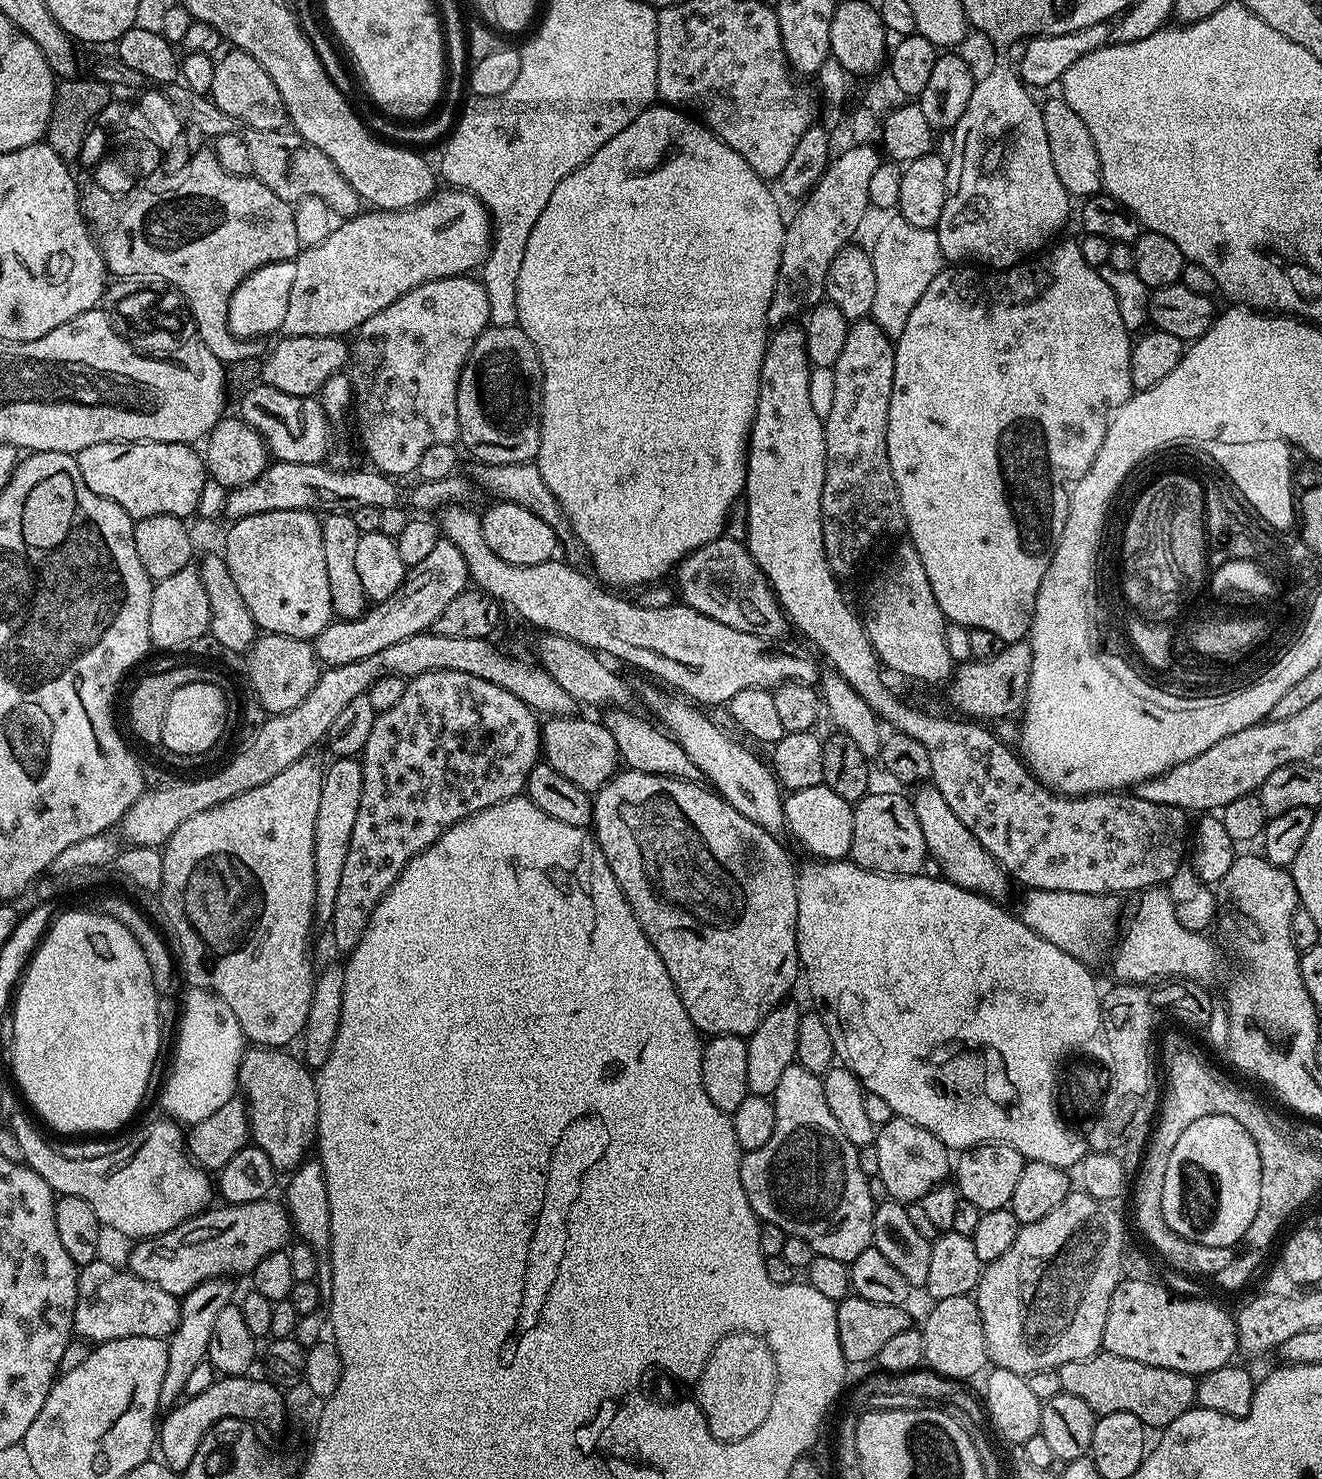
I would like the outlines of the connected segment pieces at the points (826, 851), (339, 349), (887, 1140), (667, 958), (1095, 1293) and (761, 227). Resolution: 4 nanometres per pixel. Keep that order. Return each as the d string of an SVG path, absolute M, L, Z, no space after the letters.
M826 785L806 786L806 790L788 792L784 796L784 823L787 835L792 835L806 851L809 857L817 861L843 860L851 853L854 834L853 805L848 804L834 790Z
M284 336L263 357L259 379L282 394L316 396L320 387L349 363L350 344L339 336Z
M894 1118L879 1125L874 1141L878 1148L878 1183L885 1188L891 1199L901 1202L918 1202L931 1188L945 1183L950 1176L950 1149L930 1130L909 1120Z
M631 770L617 771L612 779L607 780L599 790L595 793L592 802L592 824L594 825L594 835L598 846L602 850L602 854L606 858L606 862L610 866L610 870L614 874L614 878L618 882L618 886L622 890L622 894L626 898L626 902L630 906L630 910L634 914L634 918L638 918L638 922L642 926L642 930L646 934L646 938L654 946L654 950L658 950L658 954L662 958L662 962L666 966L666 970L670 974L670 978L674 982L674 986L678 990L678 998L682 998L682 1006L686 1006L686 1014L690 1014L690 1022L694 1022L694 1026L701 1033L707 1034L709 1037L714 1036L743 1036L745 1038L752 1035L752 1032L764 1019L766 1019L778 1005L785 1003L789 999L788 991L796 984L796 979L801 979L802 969L800 967L800 955L798 954L798 946L796 945L796 915L798 914L798 898L796 897L796 873L797 865L792 865L792 860L788 857L788 852L779 844L777 837L773 833L762 830L762 826L758 826L754 822L750 822L750 818L746 818L742 814L738 814L738 810L734 810L734 806L730 806L724 801L724 797L717 794L711 787L705 786L700 782L691 780L675 780L669 776L647 776L641 772L633 772Z
M1082 1190L1069 1191L1068 1197L1046 1218L1038 1218L1038 1222L1025 1224L1018 1230L1010 1250L1002 1254L1002 1258L994 1258L994 1262L983 1265L980 1281L976 1283L974 1299L978 1306L978 1314L982 1314L982 1334L986 1338L986 1350L989 1361L997 1368L1005 1368L1014 1374L1027 1378L1038 1370L1059 1370L1066 1362L1078 1362L1078 1358L1090 1358L1101 1351L1106 1330L1106 1314L1110 1314L1110 1298L1122 1279L1122 1265L1126 1255L1124 1248L1124 1220L1115 1212L1111 1203L1094 1198Z
M653 106L648 108L626 130L618 130L598 154L594 154L574 174L566 174L558 186L554 186L554 194L550 194L550 202L546 202L546 210L538 214L538 222L534 222L534 230L530 230L530 242L526 242L526 254L522 254L522 266L518 270L518 326L530 338L530 342L540 354L540 374L542 377L542 391L540 394L540 445L534 463L542 474L546 486L550 486L550 494L558 498L558 506L564 508L564 515L568 517L568 527L573 537L578 541L581 549L592 559L596 567L595 575L609 589L636 590L641 585L655 584L663 581L664 575L671 573L676 565L689 556L694 550L706 546L706 542L716 540L725 531L728 511L735 500L741 499L746 474L748 473L748 436L752 432L752 423L756 417L758 406L758 390L760 389L760 371L764 361L764 351L768 349L770 325L768 311L774 294L774 286L778 278L778 266L782 262L782 246L784 245L785 217L780 217L780 208L772 197L769 181L763 180L757 172L726 142L722 142L710 129L701 124L699 119L693 118L687 111L671 106Z

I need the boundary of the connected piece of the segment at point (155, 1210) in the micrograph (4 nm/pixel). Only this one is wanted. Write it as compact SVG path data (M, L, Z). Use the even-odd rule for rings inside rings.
M16 1116L10 1122L10 1129L18 1138L24 1155L23 1163L34 1170L50 1185L52 1191L60 1196L82 1198L82 1202L90 1202L90 1210L100 1220L105 1229L113 1228L124 1236L132 1238L151 1238L160 1236L178 1227L183 1220L197 1216L213 1203L214 1180L207 1171L192 1162L186 1149L186 1132L176 1120L163 1118L140 1128L121 1148L113 1150L109 1156L63 1156L56 1148L51 1148L44 1141L44 1136L24 1116Z

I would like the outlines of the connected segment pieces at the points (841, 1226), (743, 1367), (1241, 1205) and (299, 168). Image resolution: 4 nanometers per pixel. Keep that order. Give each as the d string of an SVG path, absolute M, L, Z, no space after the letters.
M801 1064L786 1066L782 1079L778 1081L778 1090L774 1090L770 1099L776 1119L774 1135L766 1146L744 1152L740 1158L746 1198L763 1223L778 1226L788 1235L802 1238L802 1242L810 1242L815 1255L851 1262L862 1254L862 1250L872 1247L872 1184L862 1174L858 1149L846 1134L842 1134L842 1126L838 1126L834 1114L830 1114L823 1079Z
M732 1332L729 1336L722 1337L716 1343L714 1351L703 1361L696 1386L694 1399L700 1405L713 1438L726 1444L746 1438L766 1422L766 1414L770 1414L770 1406L776 1397L776 1359L772 1348L765 1342L763 1335L755 1332Z
M1220 1116L1200 1120L1200 1124L1192 1124L1192 1128L1184 1132L1184 1140L1176 1144L1176 1156L1172 1156L1172 1164L1169 1164L1167 1189L1161 1206L1166 1226L1170 1226L1181 1241L1198 1242L1204 1248L1231 1249L1232 1244L1239 1245L1243 1241L1246 1230L1250 1230L1250 1222L1254 1222L1258 1214L1256 1196L1261 1191L1261 1179L1258 1146L1245 1127Z
M247 127L241 136L249 151L251 173L278 198L296 204L306 196L316 195L340 218L351 218L362 208L360 196L322 150L298 135L294 130L260 131Z

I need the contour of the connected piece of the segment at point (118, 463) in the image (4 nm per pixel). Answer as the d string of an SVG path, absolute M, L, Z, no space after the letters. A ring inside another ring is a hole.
M120 441L102 442L98 446L86 446L75 453L78 470L82 474L82 482L94 490L102 498L110 498L133 521L151 516L178 516L188 518L196 512L198 502L202 498L202 486L206 479L204 457L193 445L167 444L166 442L141 442L139 444L121 444Z

